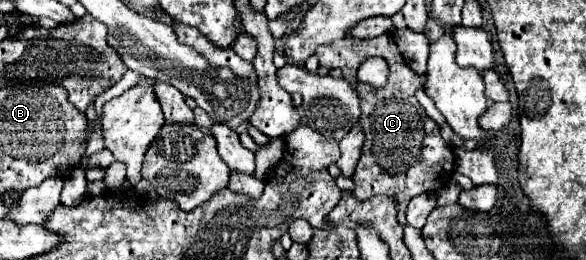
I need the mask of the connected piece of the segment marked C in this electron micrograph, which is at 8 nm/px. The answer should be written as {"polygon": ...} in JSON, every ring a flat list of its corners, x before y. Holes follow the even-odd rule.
{"polygon":[[380,35,372,39,346,37,332,45,320,45,316,57,326,69,342,69,344,79,354,85,360,97,360,125,364,129,364,147,362,157,352,175,354,191,352,195,360,201,366,201,374,195,396,197,400,209,404,211,408,201,420,193,436,193,448,185,454,173,454,153,452,147,440,137,440,127,434,119,426,115,422,105,416,99,416,91,426,85,426,75,418,75,408,67,406,59,398,51,392,35],[368,57,384,57,390,63,390,77,386,87,374,89,366,83,358,83,356,69]]}

